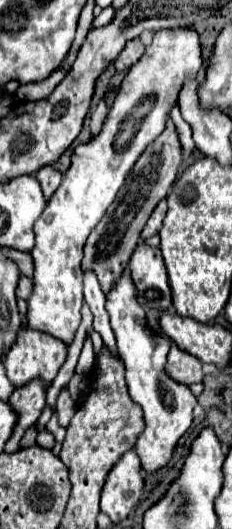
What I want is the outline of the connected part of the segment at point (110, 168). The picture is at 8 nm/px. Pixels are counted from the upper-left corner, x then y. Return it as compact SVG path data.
M193 28L157 30L145 54L125 74L101 132L73 150L71 166L61 186L47 200L43 216L35 222L35 246L31 256L37 282L27 300L29 328L37 328L71 344L81 322L83 306L83 244L115 200L135 160L163 132L169 112L177 106L181 84L185 84L185 80L195 80L201 66L201 40Z

